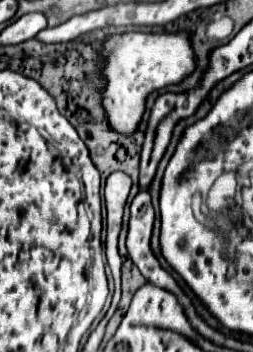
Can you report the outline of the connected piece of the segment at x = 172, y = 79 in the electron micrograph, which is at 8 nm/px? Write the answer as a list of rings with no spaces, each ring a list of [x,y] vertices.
[[[128,32],[120,36],[110,36],[104,42],[102,56],[106,56],[104,74],[108,80],[108,88],[104,92],[104,106],[108,112],[108,122],[118,132],[124,134],[132,134],[136,130],[144,112],[144,100],[152,90],[176,84],[194,70],[194,56],[186,32],[176,34]]]

